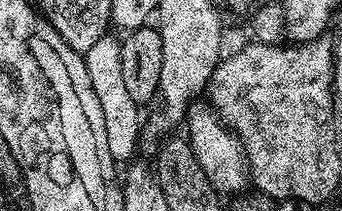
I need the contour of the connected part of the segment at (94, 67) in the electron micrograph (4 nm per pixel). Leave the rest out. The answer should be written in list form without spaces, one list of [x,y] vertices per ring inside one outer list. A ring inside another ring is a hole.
[[[106,36],[91,44],[91,48],[83,56],[87,64],[87,76],[91,76],[91,86],[99,96],[99,106],[103,108],[103,124],[107,128],[107,152],[111,152],[114,163],[128,163],[137,150],[137,138],[142,137],[142,123],[137,123],[139,103],[133,96],[130,83],[123,80],[123,64],[121,63],[121,42]]]

